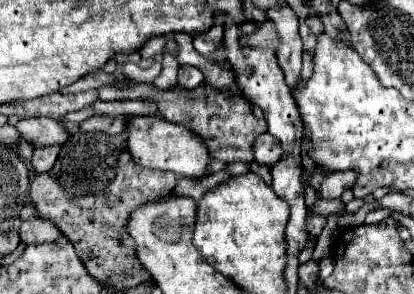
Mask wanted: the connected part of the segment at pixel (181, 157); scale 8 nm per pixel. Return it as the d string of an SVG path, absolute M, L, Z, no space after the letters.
M154 115L132 117L132 121L128 123L128 149L134 161L148 169L172 171L178 177L188 177L188 179L202 179L210 175L212 157L204 141L184 125L170 123L162 117L154 117Z

